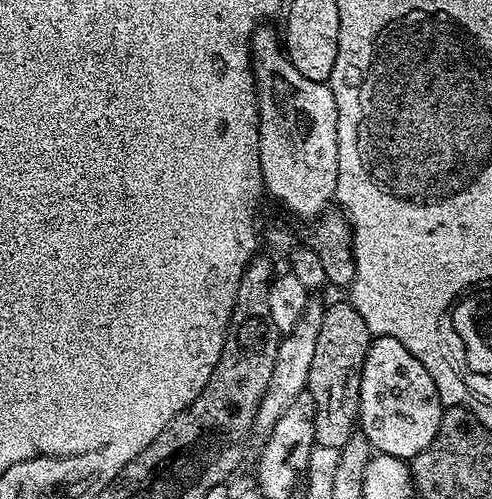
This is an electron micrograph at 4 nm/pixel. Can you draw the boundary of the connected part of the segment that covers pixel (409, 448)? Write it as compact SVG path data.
M374 336L364 358L358 399L358 423L371 449L378 454L413 461L436 438L443 411L442 395L436 390L432 374L424 370L424 362L404 342L391 336Z

